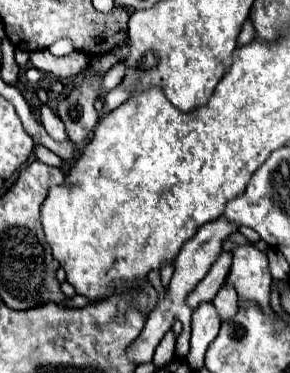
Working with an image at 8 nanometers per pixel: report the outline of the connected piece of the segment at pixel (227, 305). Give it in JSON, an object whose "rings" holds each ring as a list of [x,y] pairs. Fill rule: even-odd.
{"rings":[[[224,284],[213,300],[218,310],[221,323],[232,320],[238,310],[238,296],[229,285]]]}

